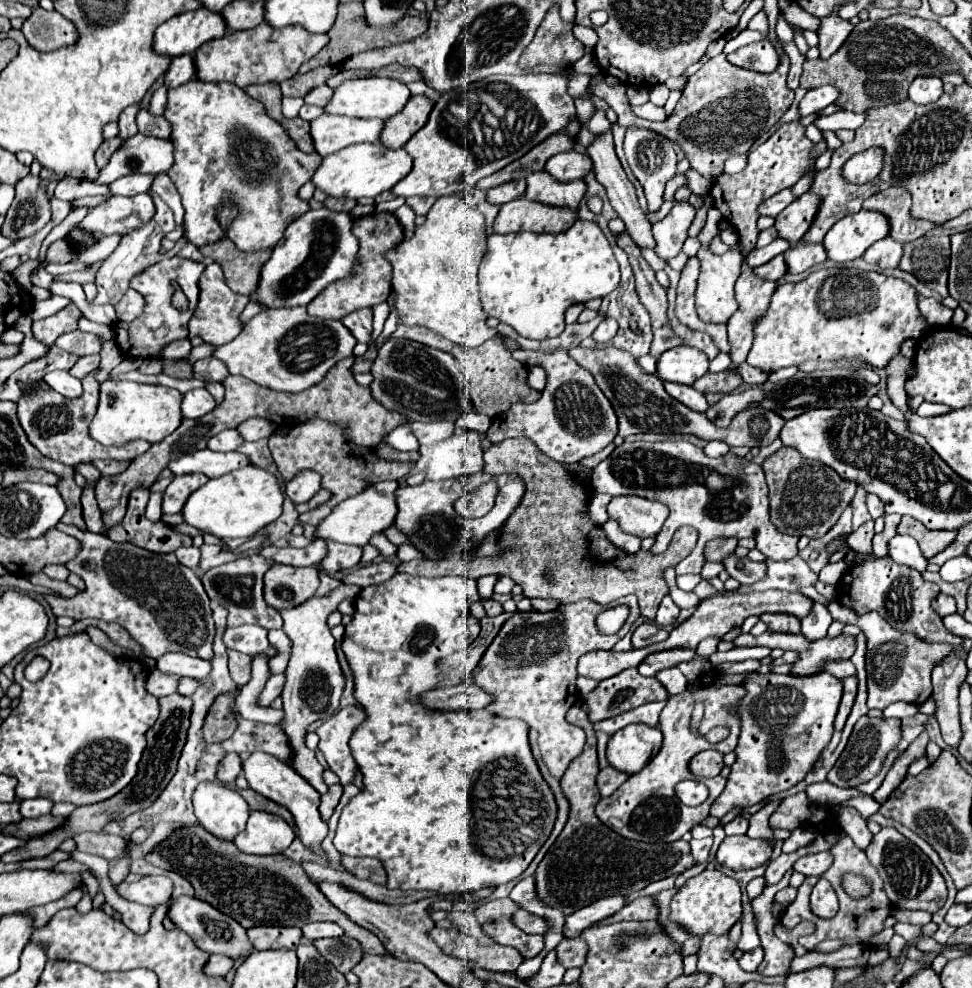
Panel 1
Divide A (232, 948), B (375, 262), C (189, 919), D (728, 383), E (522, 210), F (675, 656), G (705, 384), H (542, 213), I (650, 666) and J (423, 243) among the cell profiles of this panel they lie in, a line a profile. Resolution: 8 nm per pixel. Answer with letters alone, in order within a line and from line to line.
A C
B
D G
E H
F I
J

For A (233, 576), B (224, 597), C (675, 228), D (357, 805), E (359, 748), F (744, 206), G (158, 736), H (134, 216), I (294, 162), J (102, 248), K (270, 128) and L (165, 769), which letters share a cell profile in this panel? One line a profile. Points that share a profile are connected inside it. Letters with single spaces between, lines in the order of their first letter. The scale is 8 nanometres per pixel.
A B
C
D E
F
G L
H
I K
J

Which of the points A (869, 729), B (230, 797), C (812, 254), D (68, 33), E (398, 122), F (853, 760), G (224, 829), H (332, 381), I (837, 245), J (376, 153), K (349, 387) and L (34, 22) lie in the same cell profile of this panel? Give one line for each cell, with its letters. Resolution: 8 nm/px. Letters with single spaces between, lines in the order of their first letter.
A F
B G
C
D L
E
H K
I
J

